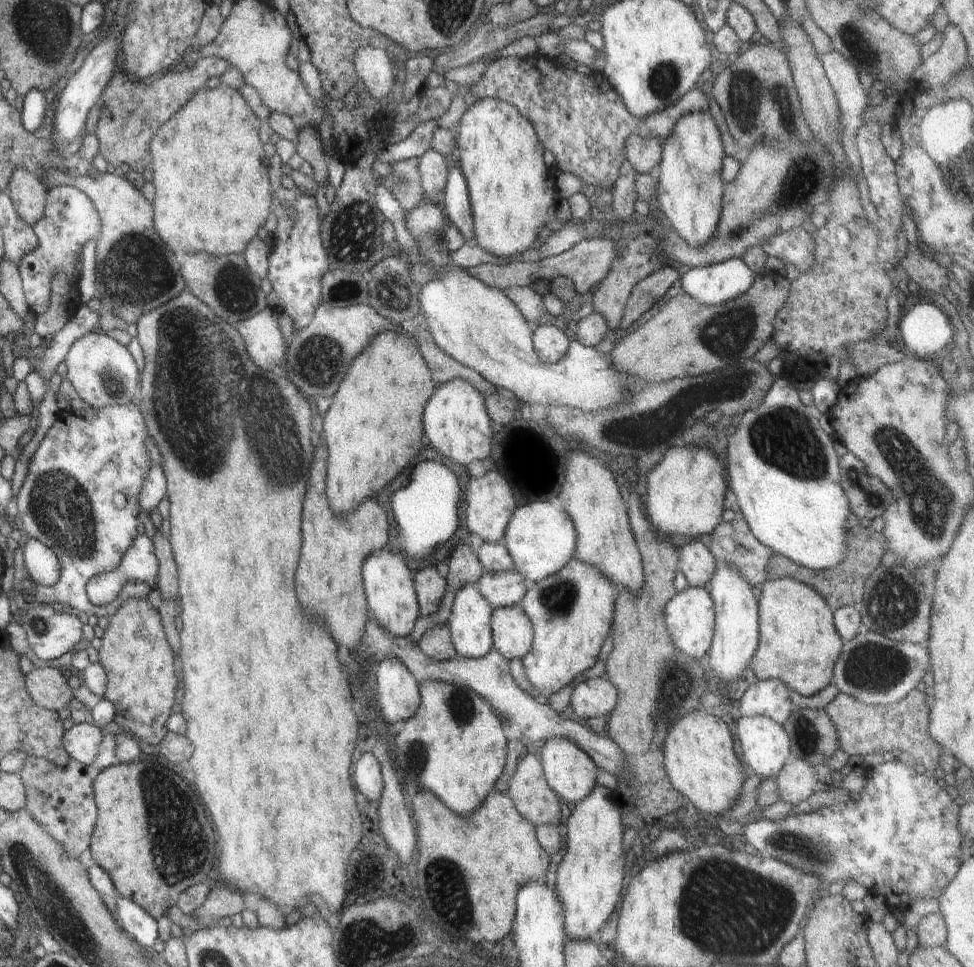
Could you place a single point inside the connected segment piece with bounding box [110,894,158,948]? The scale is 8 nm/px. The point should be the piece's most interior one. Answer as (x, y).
(141, 925)

